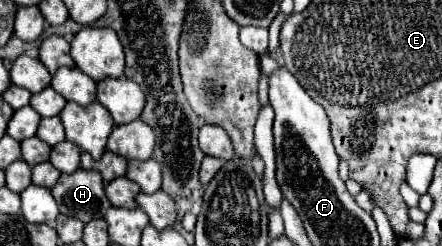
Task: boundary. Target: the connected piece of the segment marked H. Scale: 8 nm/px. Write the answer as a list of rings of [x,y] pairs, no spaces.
[[[79,168],[73,174],[61,174],[51,192],[57,200],[59,212],[77,218],[83,224],[103,218],[111,206],[103,190],[101,174],[93,170]]]

